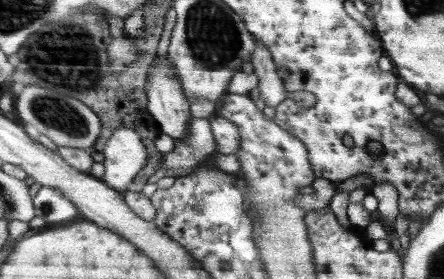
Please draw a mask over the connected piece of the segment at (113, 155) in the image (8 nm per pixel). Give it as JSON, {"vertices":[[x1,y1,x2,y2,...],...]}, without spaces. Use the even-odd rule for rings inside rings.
{"vertices":[[122,126,122,130,114,134,104,153,106,171,103,179,123,193,133,185,136,176,148,166,150,160,144,139,128,126]]}

